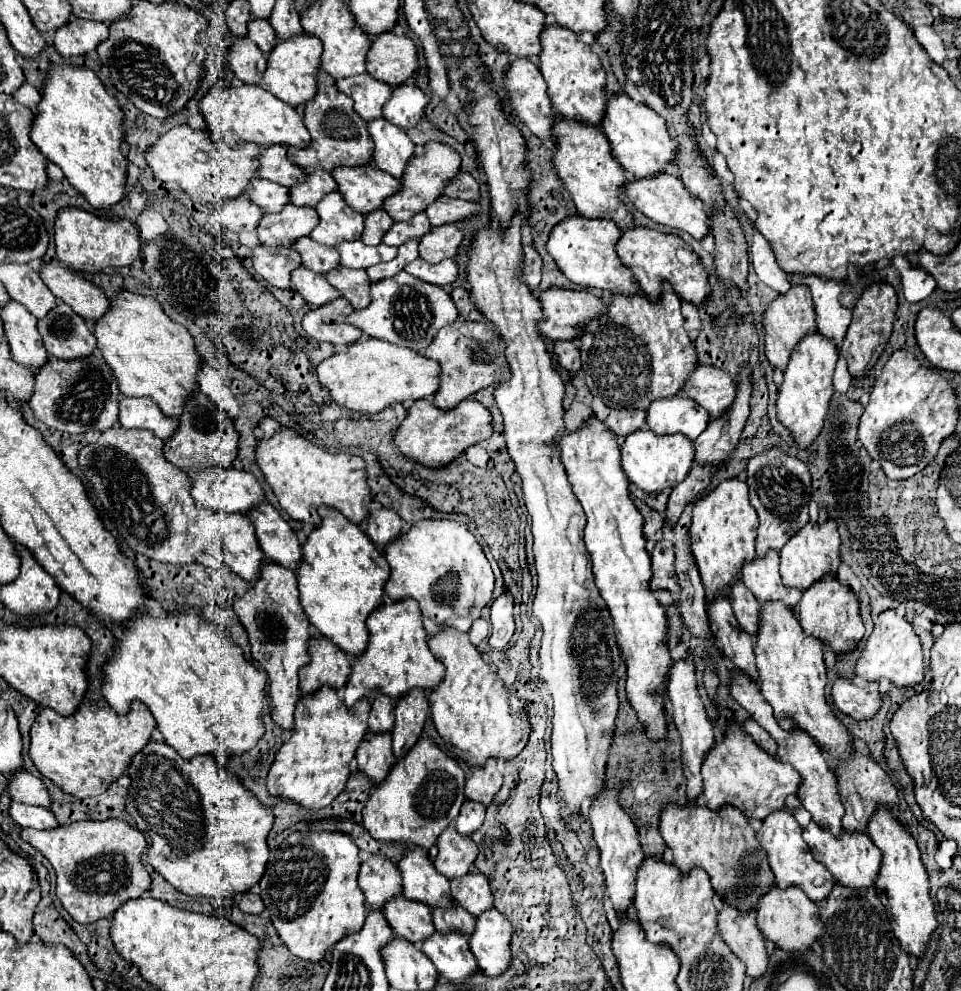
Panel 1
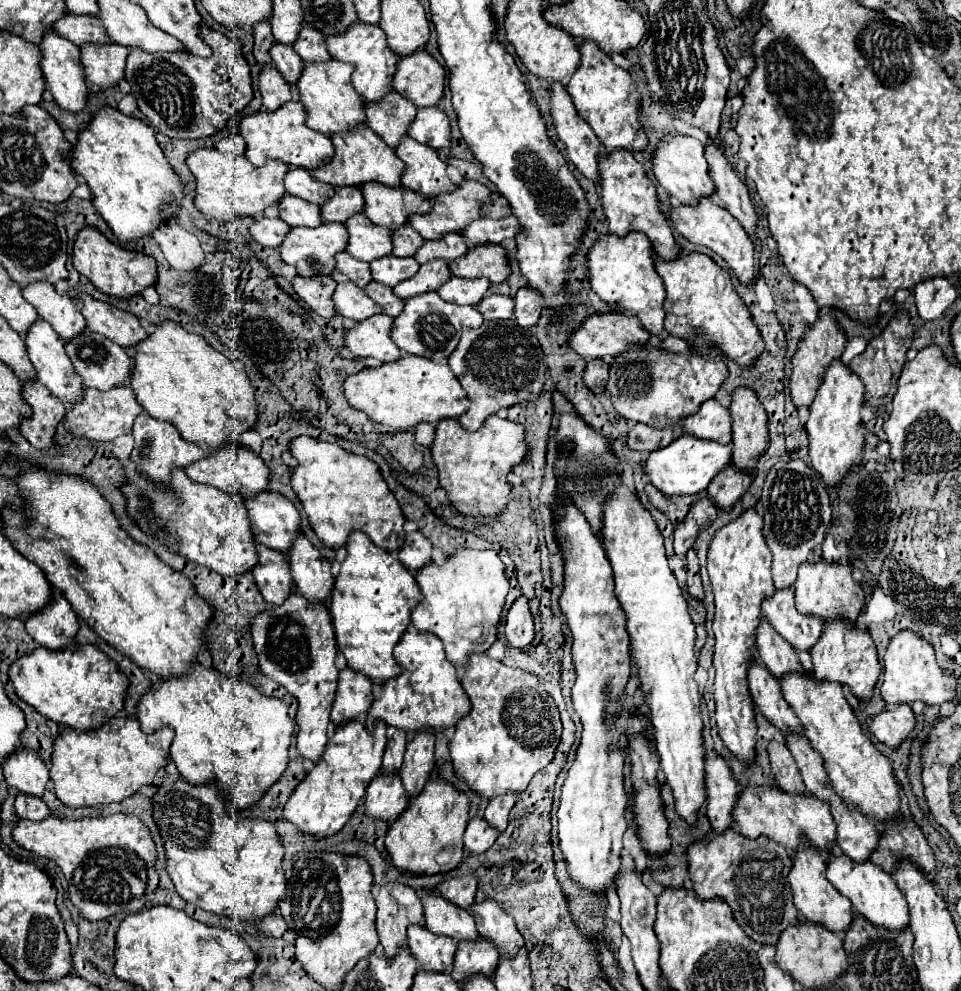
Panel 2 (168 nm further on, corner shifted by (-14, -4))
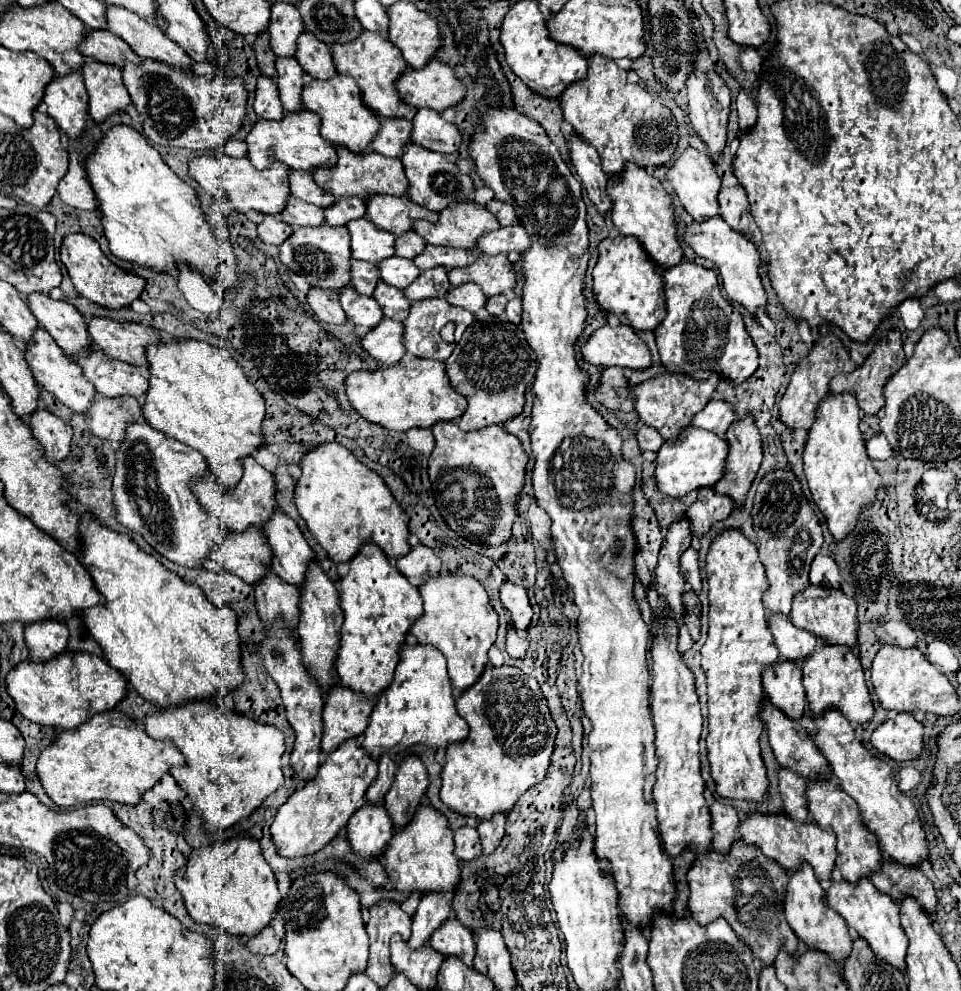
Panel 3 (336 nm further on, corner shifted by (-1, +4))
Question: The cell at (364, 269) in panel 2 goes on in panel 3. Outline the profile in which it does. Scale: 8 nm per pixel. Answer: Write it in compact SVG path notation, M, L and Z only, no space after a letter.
M363 260L351 262L351 276L353 276L353 288L365 296L373 296L375 284L379 284L379 268L375 264L367 264Z

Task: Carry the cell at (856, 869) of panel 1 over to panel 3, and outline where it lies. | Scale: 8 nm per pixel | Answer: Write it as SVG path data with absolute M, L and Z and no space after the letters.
M831 880L831 886L827 890L827 902L835 912L839 912L839 916L847 922L849 928L853 928L863 940L867 940L867 944L871 946L877 960L883 960L897 970L907 968L905 952L907 952L909 940L899 922L899 906L893 904L887 894L877 892L875 886L871 884L871 880L861 880L857 886L853 886L845 880L843 882Z

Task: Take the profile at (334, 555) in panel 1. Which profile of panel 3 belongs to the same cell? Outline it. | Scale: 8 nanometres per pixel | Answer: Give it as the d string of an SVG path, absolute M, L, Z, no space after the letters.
M369 542L349 562L349 574L339 580L339 596L345 616L341 648L337 652L341 684L357 694L375 698L389 688L405 636L411 624L423 614L421 594L395 566L391 566L389 558Z

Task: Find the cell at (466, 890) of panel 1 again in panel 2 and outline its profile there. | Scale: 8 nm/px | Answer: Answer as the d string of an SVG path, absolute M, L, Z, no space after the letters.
M476 900L470 908L470 914L476 920L478 932L482 936L488 936L500 952L512 956L524 944L516 922L512 920L512 916L508 916L508 912L504 912L504 908L500 908L500 904L496 904L496 900Z

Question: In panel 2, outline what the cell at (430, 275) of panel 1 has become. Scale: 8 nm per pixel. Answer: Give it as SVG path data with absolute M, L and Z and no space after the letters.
M450 276L436 292L438 296L442 296L446 302L454 302L454 304L470 304L476 306L486 290L488 290L488 280L480 278L480 280L464 280L458 276Z

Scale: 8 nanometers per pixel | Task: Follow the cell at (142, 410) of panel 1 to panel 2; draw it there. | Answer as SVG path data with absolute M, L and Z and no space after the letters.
M142 412L136 422L134 422L134 450L132 450L132 460L136 464L136 470L144 472L148 478L152 478L154 482L168 482L168 476L170 476L170 470L174 466L188 466L190 462L194 460L200 460L206 456L206 452L198 446L198 444L192 444L188 440L184 440L180 436L180 432L176 430L176 426L164 422L164 420L156 420L152 416L148 416L146 412Z

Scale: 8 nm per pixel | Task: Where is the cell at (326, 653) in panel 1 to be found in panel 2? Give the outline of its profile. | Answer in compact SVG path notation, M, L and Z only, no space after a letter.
M346 666L344 670L340 670L330 720L334 724L344 724L348 720L360 718L372 704L372 698L372 680L366 678L362 672Z

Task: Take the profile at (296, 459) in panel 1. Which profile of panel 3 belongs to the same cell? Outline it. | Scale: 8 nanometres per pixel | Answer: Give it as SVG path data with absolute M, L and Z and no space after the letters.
M323 444L315 448L313 452L307 454L307 458L301 462L303 476L297 482L295 488L295 504L301 514L301 518L307 522L311 534L317 538L317 542L325 548L327 556L339 564L339 562L349 562L355 558L359 548L367 542L377 544L387 558L399 558L405 556L411 546L409 546L409 516L401 510L397 500L393 498L391 490L385 486L383 478L361 464L345 446L341 444Z

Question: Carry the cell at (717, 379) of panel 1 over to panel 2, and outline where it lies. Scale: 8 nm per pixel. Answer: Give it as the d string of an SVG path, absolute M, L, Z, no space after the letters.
M736 388L730 398L732 462L736 468L756 472L756 460L768 448L768 416L750 388Z

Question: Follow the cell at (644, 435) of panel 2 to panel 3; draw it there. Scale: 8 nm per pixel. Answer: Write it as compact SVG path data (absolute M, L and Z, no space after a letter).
M643 426L639 428L637 432L637 440L639 440L639 448L645 452L645 450L651 450L651 452L657 452L661 448L661 444L665 442L659 432L655 432L655 428L649 428L649 426Z

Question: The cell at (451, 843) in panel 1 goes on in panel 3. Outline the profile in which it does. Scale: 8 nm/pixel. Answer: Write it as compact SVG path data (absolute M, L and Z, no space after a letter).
M431 892L421 898L419 908L413 916L413 932L409 938L409 946L413 950L423 948L429 942L431 932L435 932L435 928L439 928L439 924L443 924L449 918L451 900L453 894L437 894L437 892Z

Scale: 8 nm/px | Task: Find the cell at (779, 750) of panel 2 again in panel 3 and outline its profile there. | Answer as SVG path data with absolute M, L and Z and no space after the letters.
M781 768L779 770L779 790L781 790L783 804L785 804L785 812L791 820L795 820L799 824L813 822L809 808L807 808L805 778L799 778L793 770Z

